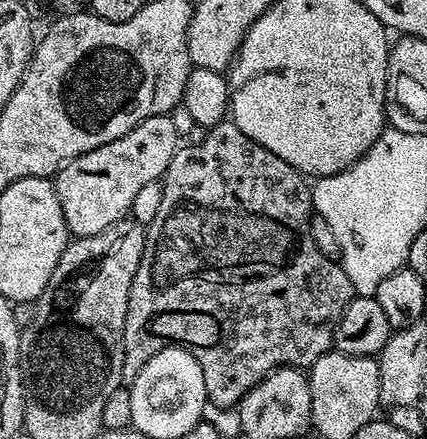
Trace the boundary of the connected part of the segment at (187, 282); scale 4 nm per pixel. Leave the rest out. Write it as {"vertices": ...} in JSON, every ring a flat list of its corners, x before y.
{"vertices":[[227,120,209,127,199,142,191,146,179,145,178,151,172,156,172,164,168,164,160,183,162,197,160,208,155,219,145,227,146,247,140,260,140,268,136,268,136,276,132,280,132,292,128,292,128,316,124,320,124,364,122,365,123,383,129,384,136,380,140,368,169,346,182,346,200,364,204,372,204,388,206,397,218,406,237,407,240,399,279,366,309,368,316,360,332,350,334,344,334,329,344,312,344,308,354,299,352,280,343,272,341,265,335,259,324,256,320,248,316,248,316,240,312,240,310,220,312,217,312,190,307,179,299,174,296,168,289,166,280,156,268,152,256,140,244,136,233,120]]}

